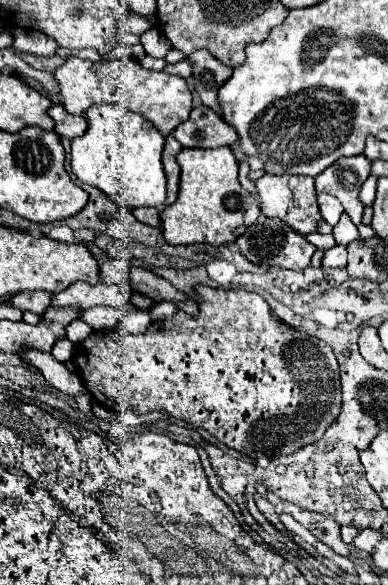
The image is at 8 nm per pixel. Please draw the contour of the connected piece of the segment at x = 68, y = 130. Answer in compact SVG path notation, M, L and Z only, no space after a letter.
M51 106L49 108L49 116L55 120L55 132L59 136L67 136L67 138L77 138L83 136L87 130L87 120L85 116L73 116L69 114L63 106Z

